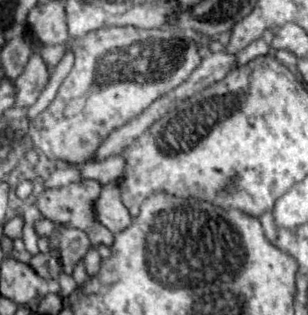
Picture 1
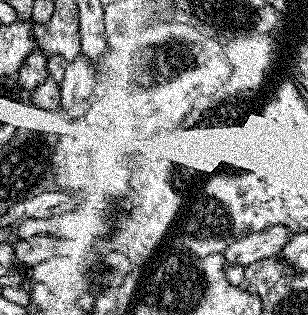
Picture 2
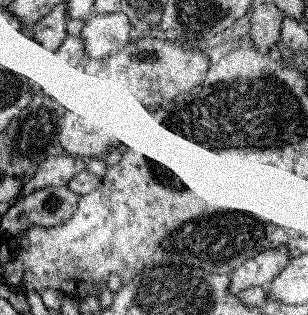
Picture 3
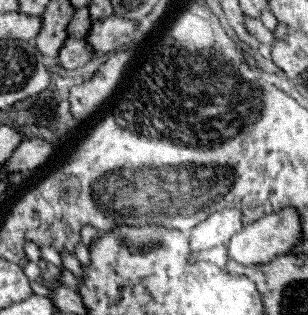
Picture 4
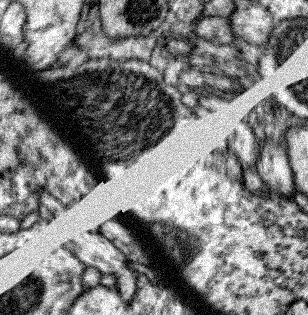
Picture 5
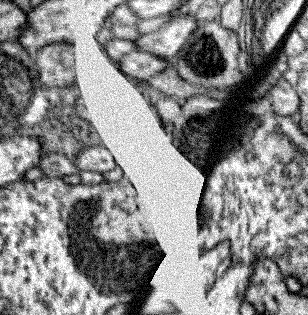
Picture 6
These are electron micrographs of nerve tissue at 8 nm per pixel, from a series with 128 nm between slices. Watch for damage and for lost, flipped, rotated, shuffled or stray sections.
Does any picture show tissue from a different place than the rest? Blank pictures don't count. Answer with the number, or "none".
none

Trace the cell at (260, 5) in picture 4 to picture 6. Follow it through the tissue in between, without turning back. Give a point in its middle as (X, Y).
(294, 44)

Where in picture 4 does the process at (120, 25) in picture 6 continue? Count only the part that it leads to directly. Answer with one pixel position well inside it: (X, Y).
(100, 9)

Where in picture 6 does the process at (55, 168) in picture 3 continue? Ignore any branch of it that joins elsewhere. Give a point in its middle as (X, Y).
(100, 160)

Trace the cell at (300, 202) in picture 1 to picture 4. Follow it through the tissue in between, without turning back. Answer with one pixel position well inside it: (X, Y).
(216, 230)

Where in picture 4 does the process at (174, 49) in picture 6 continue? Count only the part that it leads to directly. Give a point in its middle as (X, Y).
(107, 35)

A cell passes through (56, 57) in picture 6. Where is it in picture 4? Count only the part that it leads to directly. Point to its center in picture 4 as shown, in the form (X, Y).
(59, 13)

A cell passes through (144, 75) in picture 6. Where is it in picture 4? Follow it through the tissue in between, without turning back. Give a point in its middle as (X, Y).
(76, 54)

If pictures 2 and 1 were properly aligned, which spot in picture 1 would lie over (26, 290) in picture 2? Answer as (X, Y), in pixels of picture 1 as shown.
(31, 263)

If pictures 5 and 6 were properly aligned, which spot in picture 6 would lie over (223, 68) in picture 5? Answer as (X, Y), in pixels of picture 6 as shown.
(73, 123)

